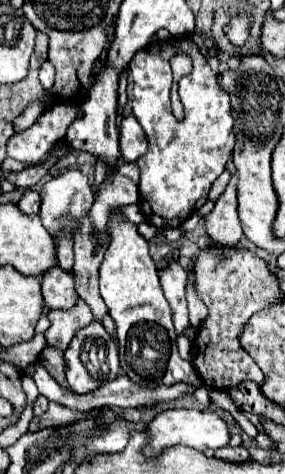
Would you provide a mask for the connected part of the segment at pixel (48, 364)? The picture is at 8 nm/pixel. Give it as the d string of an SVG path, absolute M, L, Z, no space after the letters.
M46 347L42 353L40 353L40 359L38 363L62 385L64 391L72 391L66 383L66 377L64 377L64 351L62 349L56 349L56 347Z

